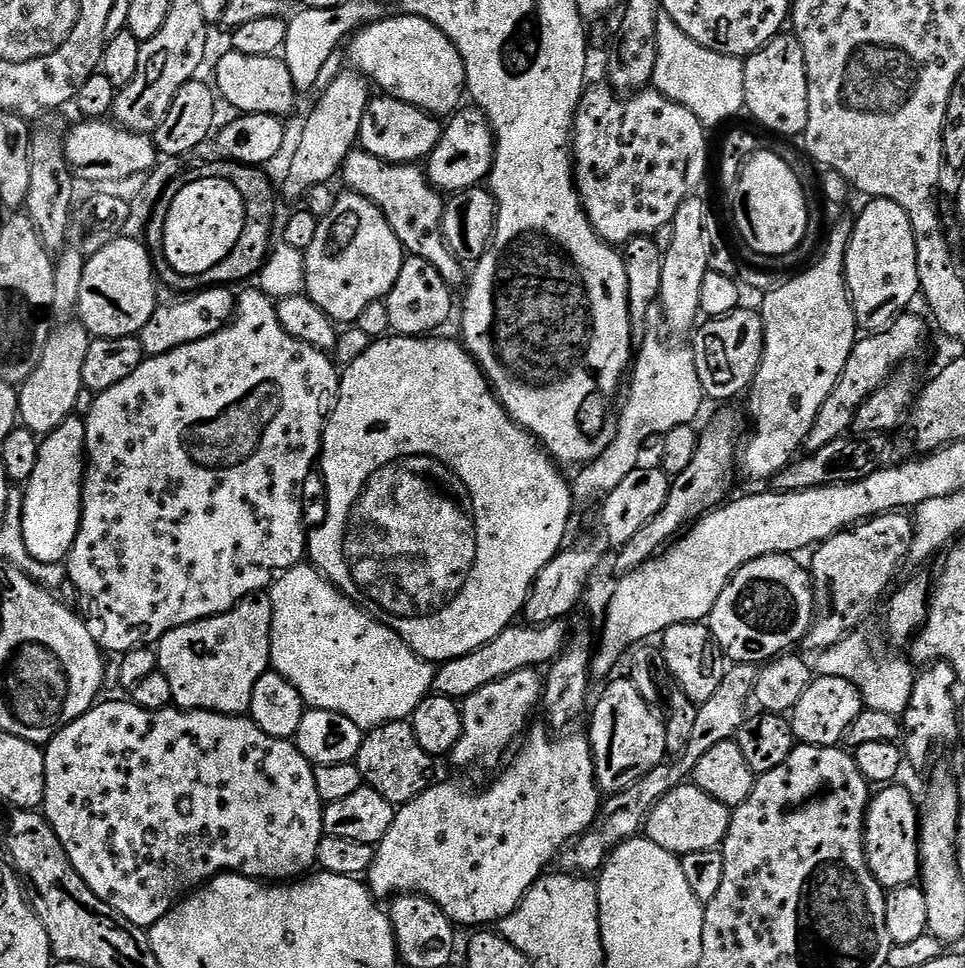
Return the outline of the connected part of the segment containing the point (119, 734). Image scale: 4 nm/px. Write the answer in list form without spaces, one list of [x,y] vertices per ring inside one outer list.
[[[128,698],[106,700],[93,704],[91,710],[66,725],[43,749],[46,790],[42,805],[42,814],[50,822],[54,834],[58,834],[58,842],[62,842],[74,870],[78,870],[82,882],[86,882],[106,906],[118,910],[118,914],[134,922],[134,926],[147,930],[157,924],[173,904],[213,876],[239,874],[261,882],[288,882],[303,877],[311,869],[308,867],[316,864],[318,842],[325,835],[322,801],[318,786],[314,786],[314,766],[296,749],[292,740],[270,738],[266,730],[258,730],[256,723],[244,714],[223,716],[221,712],[197,712],[175,706],[151,712],[142,710],[142,706]]]

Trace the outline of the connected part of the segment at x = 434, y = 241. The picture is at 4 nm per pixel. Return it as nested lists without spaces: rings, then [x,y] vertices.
[[[365,155],[364,165],[360,168],[360,180],[356,180],[356,156],[345,157],[342,177],[344,176],[344,188],[347,191],[366,198],[390,222],[390,230],[398,238],[398,242],[404,247],[408,256],[426,258],[438,274],[442,274],[442,282],[453,290],[460,290],[466,284],[465,265],[446,246],[442,234],[442,214],[446,203],[445,197],[428,180],[428,173],[419,163],[415,164],[391,164],[380,160],[376,156]]]

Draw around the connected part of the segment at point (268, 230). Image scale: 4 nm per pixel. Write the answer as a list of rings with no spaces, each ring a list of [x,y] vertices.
[[[191,152],[181,156],[172,156],[172,164],[168,164],[168,168],[164,168],[163,189],[166,194],[171,193],[177,185],[189,184],[192,180],[222,178],[226,182],[230,182],[234,186],[234,190],[238,190],[238,194],[242,194],[242,202],[246,210],[242,234],[239,236],[234,250],[230,250],[230,254],[226,254],[226,258],[222,258],[222,262],[218,262],[218,266],[214,266],[209,272],[203,272],[197,276],[183,277],[182,284],[185,284],[188,290],[203,290],[217,286],[237,286],[236,284],[250,279],[251,276],[252,279],[259,277],[270,247],[274,242],[274,239],[272,240],[274,238],[273,228],[275,218],[278,215],[278,209],[276,209],[278,188],[276,184],[272,185],[271,178],[264,171],[263,167],[241,164],[224,156],[216,160],[194,160]]]

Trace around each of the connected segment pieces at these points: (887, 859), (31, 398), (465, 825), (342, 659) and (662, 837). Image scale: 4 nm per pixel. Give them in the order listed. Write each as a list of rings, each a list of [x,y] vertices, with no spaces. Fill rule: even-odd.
[[[893,782],[881,787],[880,792],[871,797],[868,801],[868,812],[864,816],[864,853],[866,862],[874,874],[874,878],[886,890],[901,888],[913,883],[920,873],[920,843],[919,829],[920,818],[918,813],[917,797],[912,797],[912,792],[908,788],[903,788],[900,782]]]
[[[79,322],[64,324],[49,335],[46,346],[42,350],[42,358],[23,384],[18,388],[19,423],[26,427],[37,438],[49,436],[62,422],[77,411],[76,403],[80,400],[80,392],[85,391],[82,382],[82,365],[86,363],[86,350],[90,337],[84,325]]]
[[[535,726],[529,727],[526,735],[523,737],[523,740],[525,739],[524,745],[522,745],[523,740],[519,745],[519,748],[521,747],[520,753],[512,761],[510,761],[511,759],[507,761],[507,764],[509,763],[508,769],[506,769],[506,764],[503,771],[499,773],[501,776],[489,788],[484,788],[481,792],[471,792],[470,789],[463,788],[460,784],[440,784],[440,782],[436,782],[425,792],[418,794],[418,798],[414,798],[408,804],[399,805],[396,808],[396,817],[390,826],[390,830],[386,830],[386,838],[382,838],[380,843],[375,845],[376,857],[371,868],[366,873],[366,880],[370,885],[372,895],[377,898],[383,898],[383,896],[391,898],[397,894],[414,892],[418,896],[426,896],[435,902],[451,918],[452,923],[457,926],[463,926],[463,924],[492,926],[499,921],[505,920],[520,905],[522,898],[530,890],[530,886],[534,886],[534,882],[545,875],[547,868],[544,867],[551,860],[553,863],[561,850],[569,847],[577,837],[588,831],[596,823],[597,816],[600,813],[602,793],[599,786],[596,785],[592,744],[588,740],[587,735],[568,735],[572,734],[556,735],[544,726],[541,726],[541,728],[535,728]]]
[[[301,562],[281,572],[272,582],[272,645],[271,671],[277,672],[298,694],[308,708],[334,710],[346,714],[354,726],[371,730],[395,720],[408,720],[420,701],[434,688],[434,668],[429,661],[410,650],[406,641],[394,630],[369,616],[349,596],[343,596],[335,586],[313,568]]]
[[[685,782],[668,789],[664,797],[652,807],[642,832],[650,842],[662,846],[662,850],[670,850],[681,857],[694,854],[694,850],[720,848],[726,838],[732,814],[733,809],[718,802],[718,798],[710,798],[710,794],[706,794],[698,785]]]

